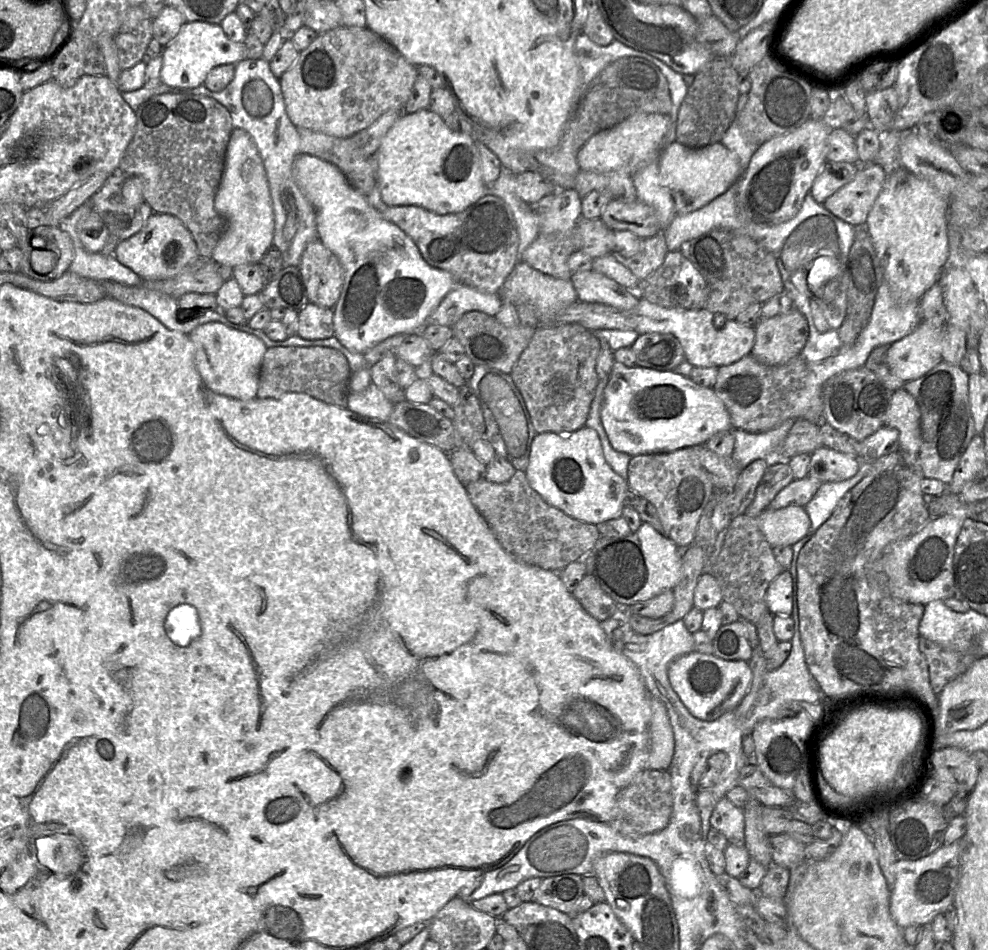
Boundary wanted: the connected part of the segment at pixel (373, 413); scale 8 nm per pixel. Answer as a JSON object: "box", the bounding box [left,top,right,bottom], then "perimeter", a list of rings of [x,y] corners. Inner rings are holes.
{"box":[347,383,393,421],"perimeter":[[[370,383],[362,392],[350,392],[347,408],[364,417],[388,421],[393,404],[374,383]]]}

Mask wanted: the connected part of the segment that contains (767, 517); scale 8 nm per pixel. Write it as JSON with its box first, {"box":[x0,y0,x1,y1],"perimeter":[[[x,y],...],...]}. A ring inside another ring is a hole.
{"box":[758,506,811,546],"perimeter":[[[787,506],[781,509],[766,508],[758,516],[758,526],[769,542],[777,546],[792,546],[811,528],[810,518],[802,506]]]}

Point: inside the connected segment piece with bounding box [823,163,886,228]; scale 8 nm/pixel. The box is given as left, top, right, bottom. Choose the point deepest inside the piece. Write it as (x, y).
(852, 203)

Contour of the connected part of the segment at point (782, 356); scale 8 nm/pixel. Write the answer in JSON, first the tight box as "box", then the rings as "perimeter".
{"box":[751,307,809,366],"perimeter":[[[795,307],[785,314],[772,318],[760,318],[753,326],[756,332],[751,355],[767,366],[782,365],[801,355],[809,336],[809,327],[805,316]]]}

